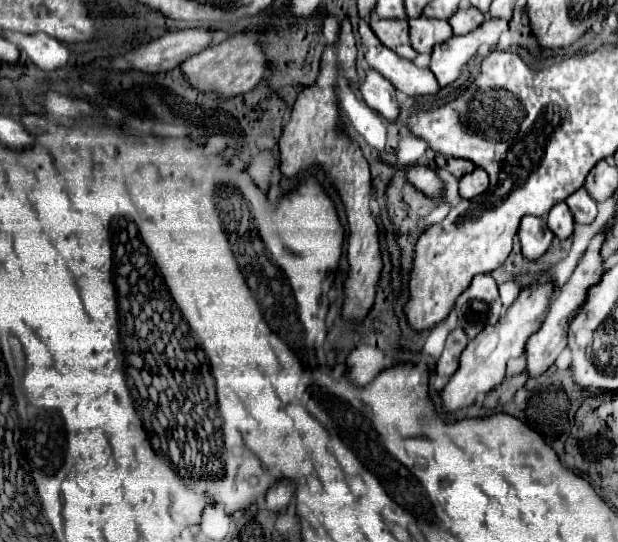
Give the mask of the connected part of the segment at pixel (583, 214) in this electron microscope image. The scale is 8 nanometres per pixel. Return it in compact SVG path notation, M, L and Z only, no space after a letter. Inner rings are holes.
M580 188L572 196L568 196L566 204L578 224L592 224L594 222L598 210L596 210L596 202L592 200L592 196L588 196L586 188Z

